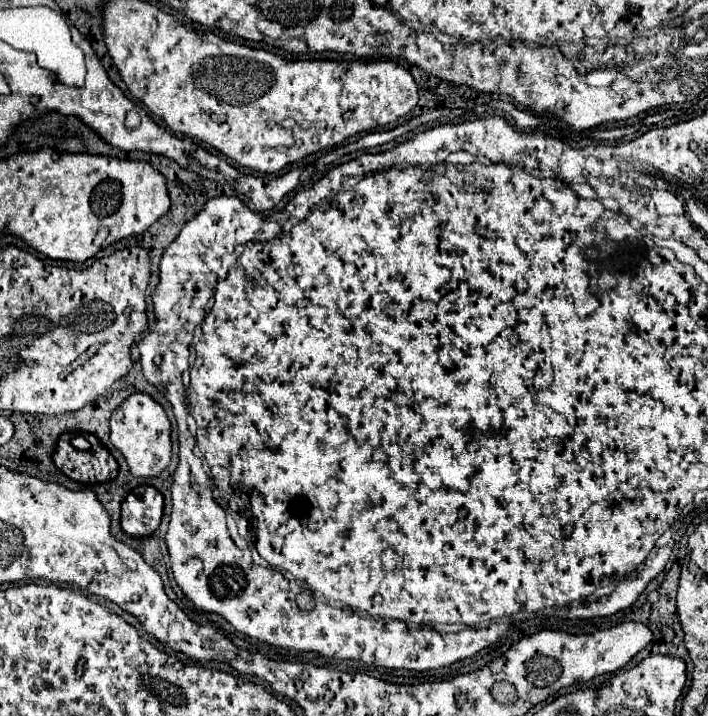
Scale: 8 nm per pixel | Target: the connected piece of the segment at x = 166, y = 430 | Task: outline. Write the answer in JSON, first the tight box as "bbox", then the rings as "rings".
{"bbox":[111,393,171,477],"rings":[[[133,393],[111,415],[111,443],[123,453],[137,477],[155,477],[171,461],[171,423],[165,409],[147,393]]]}

